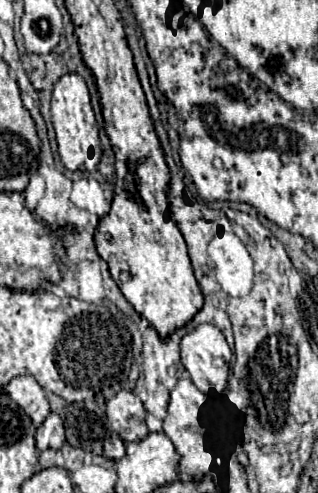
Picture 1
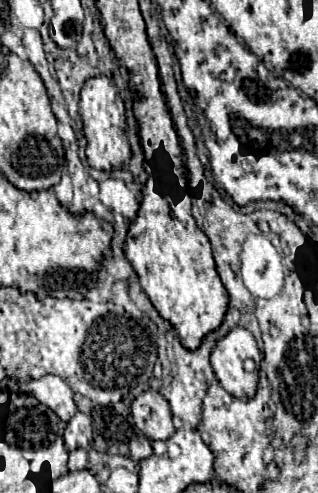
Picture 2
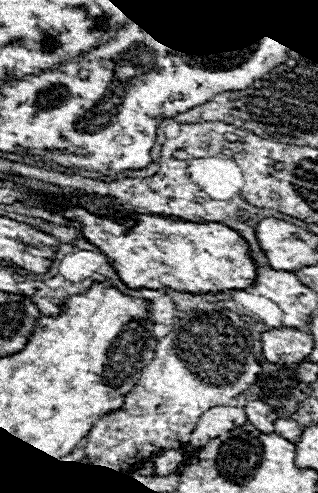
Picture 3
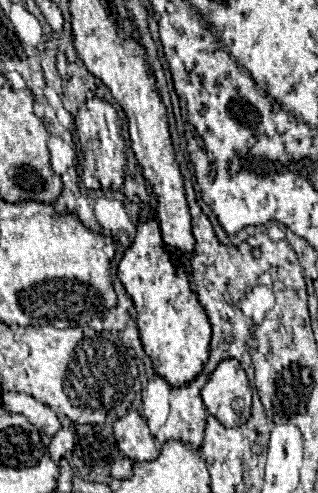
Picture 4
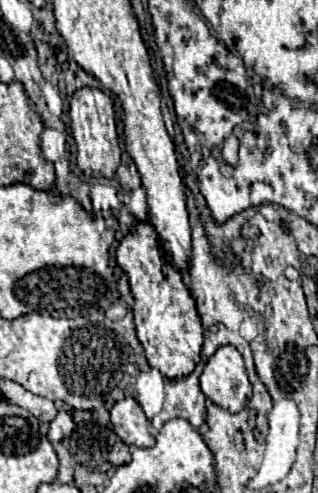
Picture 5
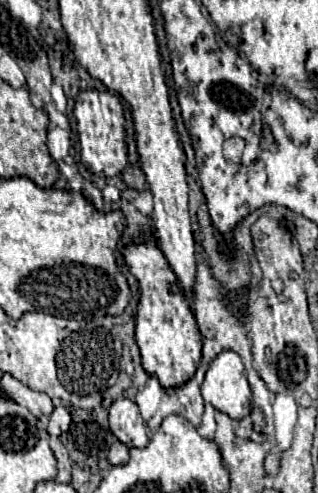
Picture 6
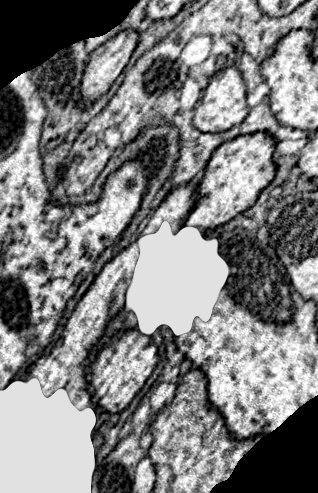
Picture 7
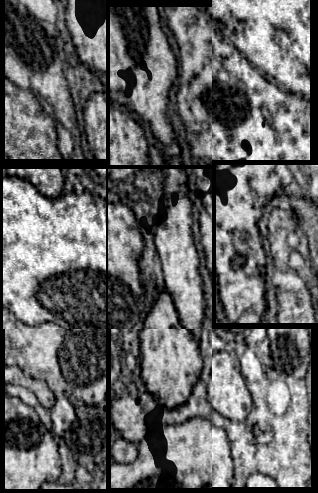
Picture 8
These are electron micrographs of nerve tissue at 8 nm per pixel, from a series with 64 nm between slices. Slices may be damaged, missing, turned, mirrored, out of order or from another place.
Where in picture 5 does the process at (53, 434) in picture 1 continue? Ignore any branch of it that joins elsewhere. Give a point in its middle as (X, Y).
(61, 428)

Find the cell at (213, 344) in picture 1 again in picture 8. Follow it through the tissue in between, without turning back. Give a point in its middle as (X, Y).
(221, 383)

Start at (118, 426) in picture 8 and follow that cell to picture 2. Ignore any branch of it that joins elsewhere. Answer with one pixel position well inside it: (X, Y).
(151, 412)

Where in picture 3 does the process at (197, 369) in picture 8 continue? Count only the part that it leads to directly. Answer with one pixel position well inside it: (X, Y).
(159, 252)

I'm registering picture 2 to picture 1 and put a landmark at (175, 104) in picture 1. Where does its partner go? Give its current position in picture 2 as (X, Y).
(200, 103)

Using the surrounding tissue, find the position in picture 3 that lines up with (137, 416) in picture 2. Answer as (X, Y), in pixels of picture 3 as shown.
(279, 357)

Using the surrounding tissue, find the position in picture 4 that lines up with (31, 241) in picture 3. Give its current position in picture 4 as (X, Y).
(108, 162)

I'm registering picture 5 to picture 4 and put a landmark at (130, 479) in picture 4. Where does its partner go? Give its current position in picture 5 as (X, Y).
(128, 463)

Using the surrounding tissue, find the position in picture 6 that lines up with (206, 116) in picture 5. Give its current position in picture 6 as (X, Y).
(210, 116)

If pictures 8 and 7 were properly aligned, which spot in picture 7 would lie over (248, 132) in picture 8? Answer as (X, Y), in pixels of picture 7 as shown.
(20, 257)

